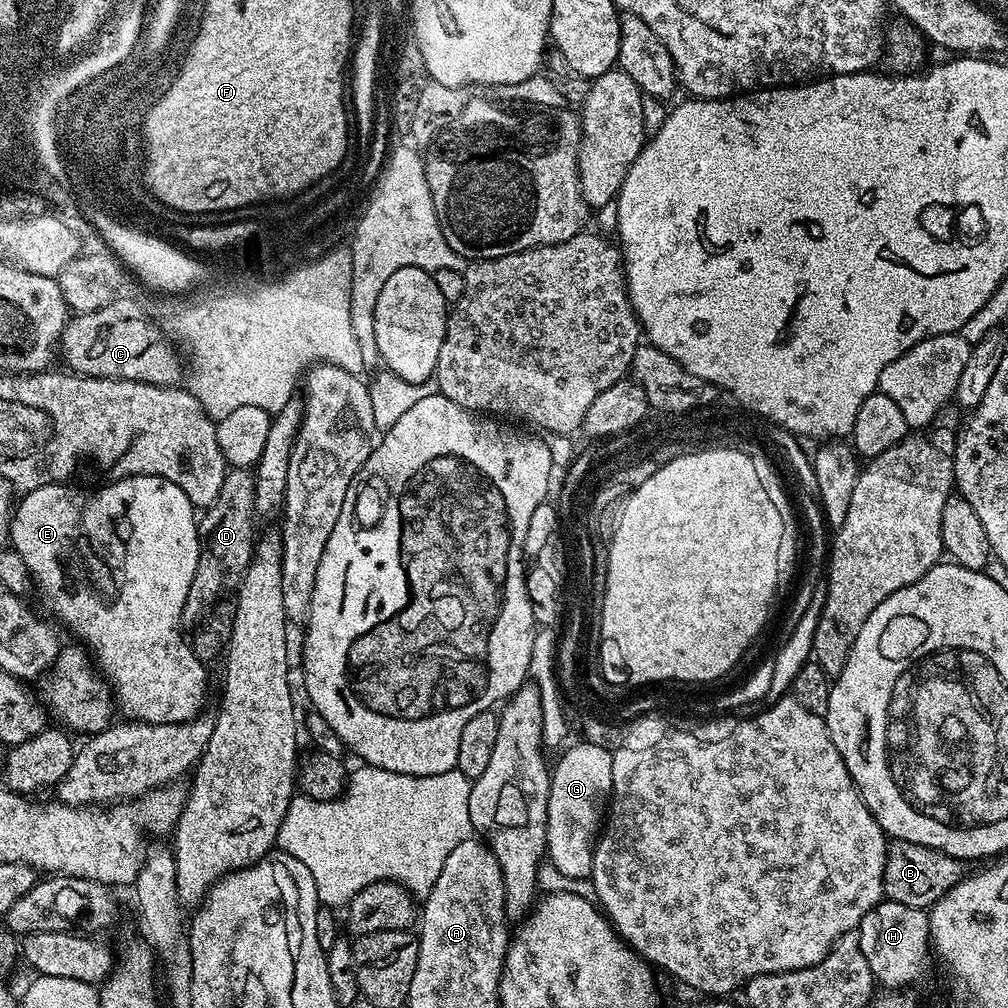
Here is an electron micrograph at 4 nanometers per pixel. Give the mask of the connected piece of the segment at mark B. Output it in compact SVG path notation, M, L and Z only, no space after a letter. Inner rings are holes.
M892 840L888 845L888 857L884 867L884 895L902 906L914 906L925 910L941 900L959 880L966 875L965 861L956 860L950 854L939 852L914 842Z

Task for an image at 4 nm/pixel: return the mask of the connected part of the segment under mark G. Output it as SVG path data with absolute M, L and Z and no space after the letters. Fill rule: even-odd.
M574 745L560 752L560 761L551 769L548 781L546 822L547 863L568 878L589 879L594 850L612 794L612 752L598 745Z

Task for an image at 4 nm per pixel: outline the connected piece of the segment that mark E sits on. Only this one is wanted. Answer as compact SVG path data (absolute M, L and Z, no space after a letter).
M126 476L113 479L113 484L100 488L87 496L80 488L71 488L71 483L47 484L33 492L19 497L11 519L11 547L22 554L26 570L32 575L33 585L44 595L48 608L73 632L75 639L94 657L95 667L108 681L113 693L114 704L129 716L127 719L142 724L177 724L192 720L205 711L204 699L208 696L209 669L198 658L194 658L192 645L180 633L182 617L186 606L186 594L190 594L190 582L194 582L194 570L198 570L200 557L200 529L198 512L192 507L190 498L174 482L166 482L160 476Z

